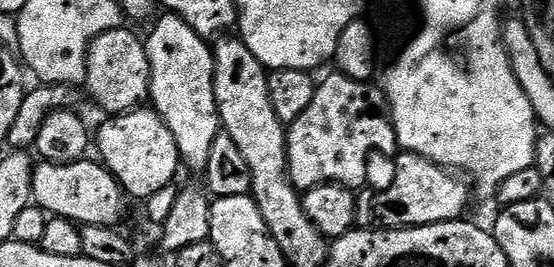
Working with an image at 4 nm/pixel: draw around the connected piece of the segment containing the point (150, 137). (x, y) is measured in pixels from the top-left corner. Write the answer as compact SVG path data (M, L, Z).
M141 106L135 112L124 112L121 116L105 119L100 133L95 133L94 144L100 147L99 159L120 187L129 197L137 196L146 202L158 190L173 183L176 171L181 171L182 163L174 134L167 128L163 118L148 106Z

